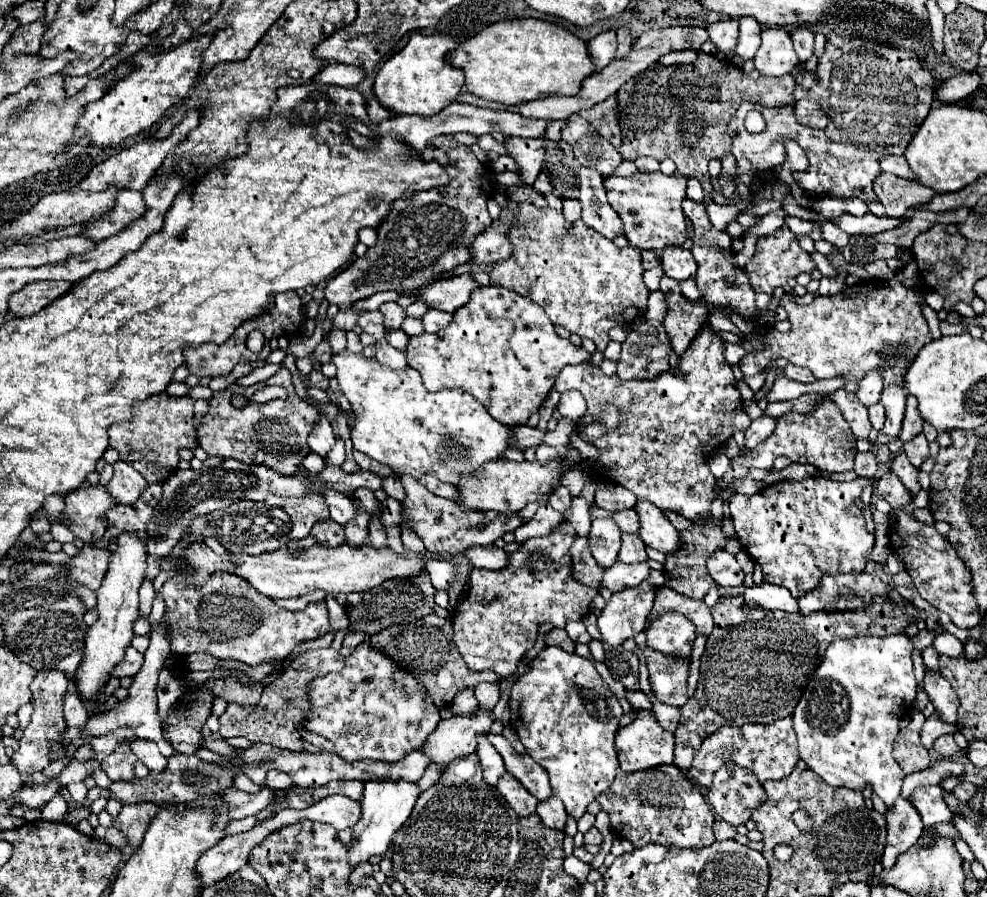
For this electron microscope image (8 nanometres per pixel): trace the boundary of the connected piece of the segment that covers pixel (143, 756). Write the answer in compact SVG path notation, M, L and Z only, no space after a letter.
M135 739L135 741L131 743L131 749L133 749L135 757L137 757L141 763L145 763L151 771L161 773L161 771L165 769L165 765L167 765L167 757L163 757L163 755L159 753L159 747L157 747L155 741Z

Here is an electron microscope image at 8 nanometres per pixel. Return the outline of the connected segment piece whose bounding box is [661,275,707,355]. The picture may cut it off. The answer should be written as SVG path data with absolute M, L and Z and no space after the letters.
M663 275L661 293L667 299L667 315L663 327L671 339L671 345L677 355L685 353L691 341L695 339L699 327L707 317L707 307L693 305L679 291L679 281Z

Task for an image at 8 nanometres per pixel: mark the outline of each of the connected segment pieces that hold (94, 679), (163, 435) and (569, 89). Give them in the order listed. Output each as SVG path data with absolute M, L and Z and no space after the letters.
M119 533L117 549L111 553L109 569L101 587L97 589L97 611L99 619L89 627L85 639L85 657L77 669L75 685L83 699L97 701L99 691L105 687L109 679L109 671L123 661L125 649L133 639L133 623L139 613L139 587L143 583L143 575L147 569L147 549L145 543L135 533Z
M167 393L149 397L145 403L133 405L133 419L109 427L109 447L119 451L121 461L133 465L147 485L163 483L179 465L179 449L193 449L197 443L193 427L193 399L171 397Z
M505 19L485 27L475 37L463 41L457 49L453 49L445 61L465 73L465 89L485 101L497 101L503 105L521 105L525 101L545 99L545 97L569 97L579 93L581 81L593 71L593 63L585 53L585 41L577 39L573 33L563 29L561 25L539 21L539 19Z

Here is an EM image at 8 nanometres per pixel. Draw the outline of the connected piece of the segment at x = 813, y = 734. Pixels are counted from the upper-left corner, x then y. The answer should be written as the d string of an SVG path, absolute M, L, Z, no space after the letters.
M859 635L851 639L835 639L829 643L819 667L803 689L803 695L791 715L801 759L825 783L833 787L849 787L855 791L869 787L885 801L885 805L893 805L893 801L899 797L905 775L895 763L891 749L893 739L899 733L899 719L907 713L907 707L912 706L917 694L911 651L913 645L907 635Z

